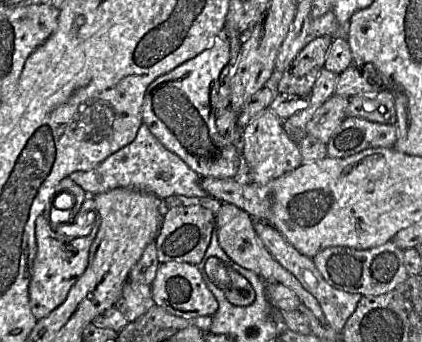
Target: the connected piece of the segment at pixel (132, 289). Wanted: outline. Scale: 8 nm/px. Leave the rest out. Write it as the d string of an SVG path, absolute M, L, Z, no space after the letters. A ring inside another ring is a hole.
M127 280L123 285L116 307L128 320L134 321L155 305L149 285Z

